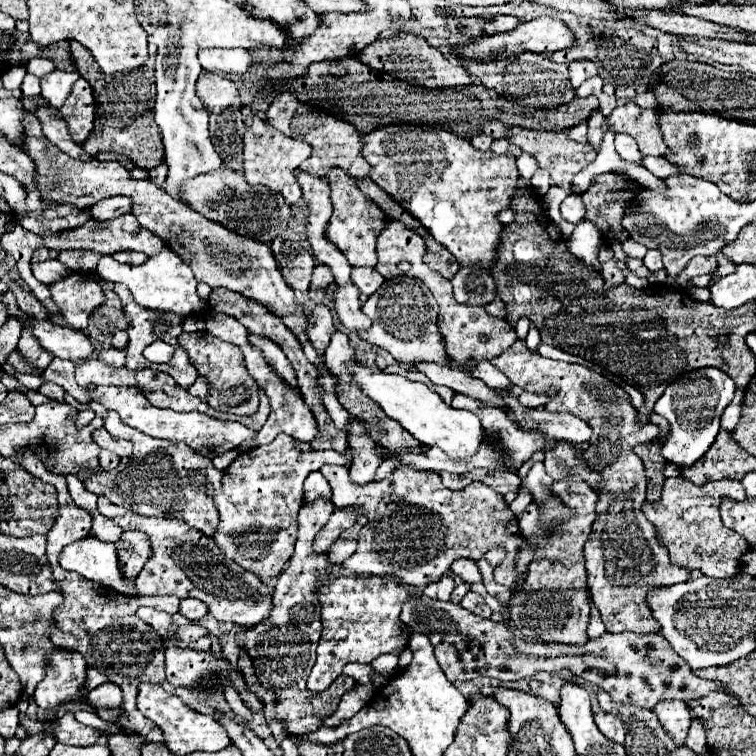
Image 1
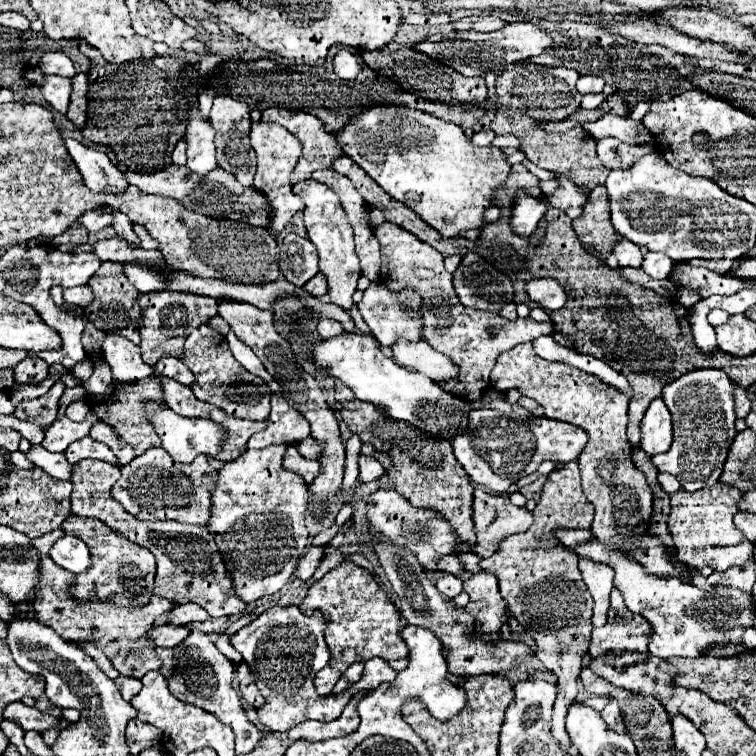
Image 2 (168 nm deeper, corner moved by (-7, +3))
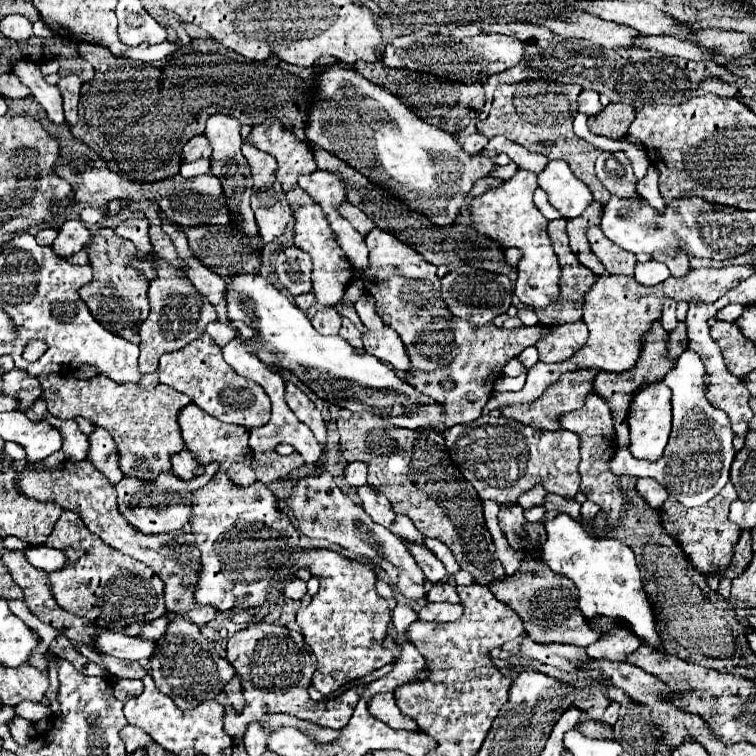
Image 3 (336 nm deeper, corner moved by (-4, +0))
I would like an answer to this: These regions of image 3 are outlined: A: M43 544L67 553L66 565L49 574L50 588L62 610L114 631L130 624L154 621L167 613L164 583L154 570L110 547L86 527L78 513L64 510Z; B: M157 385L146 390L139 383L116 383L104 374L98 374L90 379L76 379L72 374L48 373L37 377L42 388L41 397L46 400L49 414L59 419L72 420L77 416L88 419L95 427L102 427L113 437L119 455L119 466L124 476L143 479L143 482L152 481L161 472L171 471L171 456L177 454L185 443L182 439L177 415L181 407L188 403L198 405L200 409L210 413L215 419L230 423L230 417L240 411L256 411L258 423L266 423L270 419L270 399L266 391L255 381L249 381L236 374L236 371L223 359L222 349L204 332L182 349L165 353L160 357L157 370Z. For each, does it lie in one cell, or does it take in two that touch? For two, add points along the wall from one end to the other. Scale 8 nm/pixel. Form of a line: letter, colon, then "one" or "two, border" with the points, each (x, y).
A: one
B: two, border (158, 383), (164, 382), (168, 384), (175, 390), (182, 392), (191, 401)

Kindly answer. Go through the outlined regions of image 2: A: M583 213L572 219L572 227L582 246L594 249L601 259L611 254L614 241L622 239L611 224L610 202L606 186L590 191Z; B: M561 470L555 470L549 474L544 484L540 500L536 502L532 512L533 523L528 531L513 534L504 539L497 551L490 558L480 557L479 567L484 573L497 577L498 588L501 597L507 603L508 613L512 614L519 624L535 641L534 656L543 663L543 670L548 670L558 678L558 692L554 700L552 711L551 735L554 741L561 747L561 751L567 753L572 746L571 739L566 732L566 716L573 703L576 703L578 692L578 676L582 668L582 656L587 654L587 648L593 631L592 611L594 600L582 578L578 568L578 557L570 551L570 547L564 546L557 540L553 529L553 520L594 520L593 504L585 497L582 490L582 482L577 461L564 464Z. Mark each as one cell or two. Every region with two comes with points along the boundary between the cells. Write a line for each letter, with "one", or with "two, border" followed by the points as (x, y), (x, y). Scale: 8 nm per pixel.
A: one
B: one

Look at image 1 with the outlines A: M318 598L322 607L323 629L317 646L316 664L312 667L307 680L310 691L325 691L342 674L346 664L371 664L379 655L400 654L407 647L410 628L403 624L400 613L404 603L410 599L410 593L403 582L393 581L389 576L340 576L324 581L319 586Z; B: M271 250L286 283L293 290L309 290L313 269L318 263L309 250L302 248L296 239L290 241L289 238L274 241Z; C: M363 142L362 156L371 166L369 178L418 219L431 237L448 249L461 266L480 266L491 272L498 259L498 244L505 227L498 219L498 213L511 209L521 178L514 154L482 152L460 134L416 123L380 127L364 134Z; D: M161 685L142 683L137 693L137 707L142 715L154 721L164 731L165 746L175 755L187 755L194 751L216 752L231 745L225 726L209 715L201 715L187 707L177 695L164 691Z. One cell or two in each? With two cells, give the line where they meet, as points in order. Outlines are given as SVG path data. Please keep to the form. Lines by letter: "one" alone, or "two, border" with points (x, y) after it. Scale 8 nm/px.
A: one
B: one
C: one
D: one

